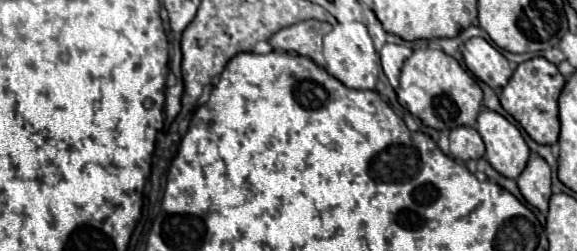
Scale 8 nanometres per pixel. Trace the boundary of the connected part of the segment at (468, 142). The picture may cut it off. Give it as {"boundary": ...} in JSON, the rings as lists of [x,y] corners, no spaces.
{"boundary":[[[459,127],[449,135],[451,157],[467,163],[469,159],[481,159],[485,155],[485,143],[475,127]]]}

